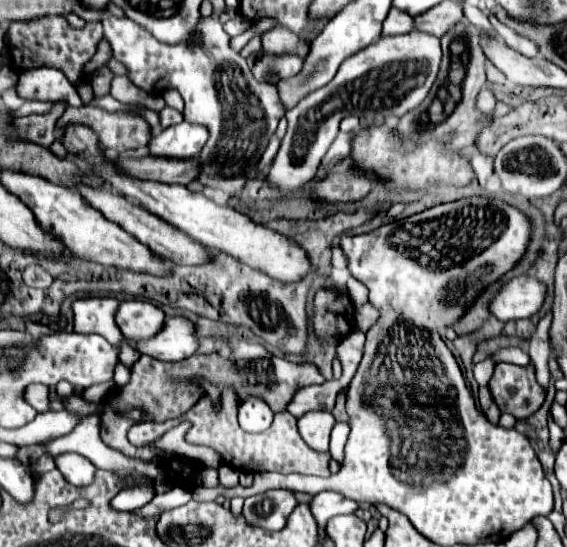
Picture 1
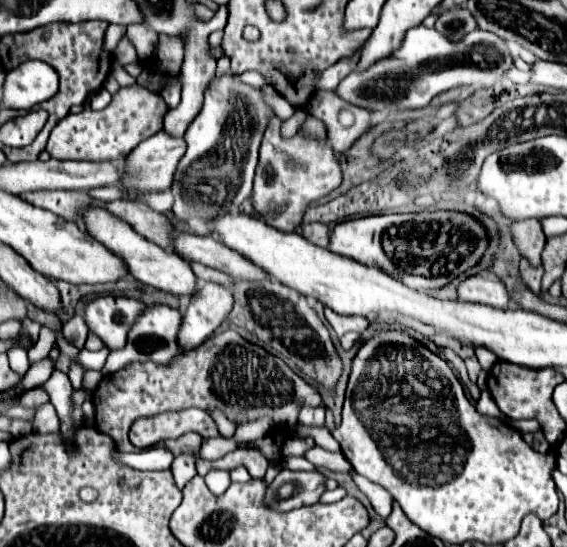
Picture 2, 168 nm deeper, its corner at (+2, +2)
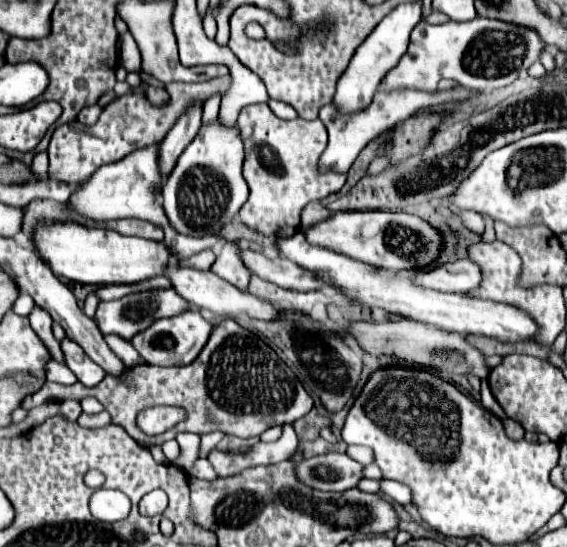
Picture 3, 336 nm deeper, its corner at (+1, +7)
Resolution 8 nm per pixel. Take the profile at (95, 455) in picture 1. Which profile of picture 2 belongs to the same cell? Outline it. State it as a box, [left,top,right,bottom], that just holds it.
[113,448,173,470]

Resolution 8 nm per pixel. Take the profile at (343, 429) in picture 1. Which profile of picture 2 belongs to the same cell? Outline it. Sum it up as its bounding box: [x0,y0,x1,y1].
[349,469,393,518]

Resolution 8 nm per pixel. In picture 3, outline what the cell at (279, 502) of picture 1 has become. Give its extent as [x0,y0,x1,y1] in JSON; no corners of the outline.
[296,451,364,491]

